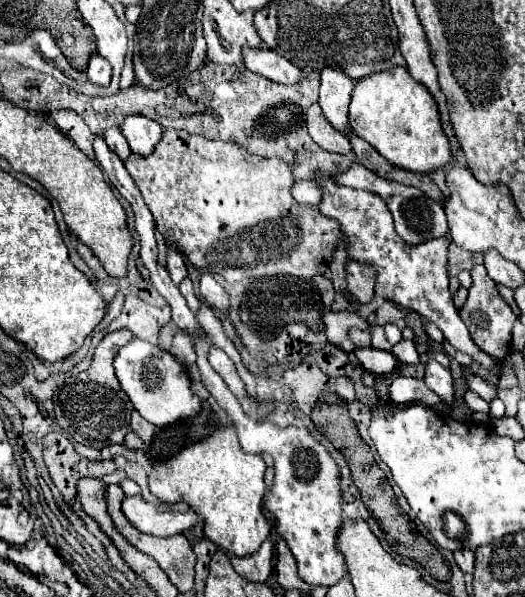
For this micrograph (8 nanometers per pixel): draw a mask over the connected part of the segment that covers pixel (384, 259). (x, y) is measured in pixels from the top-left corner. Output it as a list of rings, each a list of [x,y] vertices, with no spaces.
[[[316,173],[316,183],[322,189],[322,199],[318,203],[318,211],[324,217],[332,217],[338,221],[340,231],[344,233],[346,249],[352,259],[360,259],[366,263],[372,263],[378,271],[378,283],[376,283],[376,295],[398,303],[404,309],[412,309],[432,321],[444,337],[458,349],[474,357],[476,363],[484,365],[486,369],[500,373],[502,365],[498,361],[492,361],[492,357],[482,355],[482,351],[472,343],[468,327],[458,315],[458,309],[452,303],[452,295],[448,291],[448,237],[440,239],[428,239],[418,245],[406,243],[394,229],[392,215],[384,203],[384,199],[378,193],[364,191],[364,189],[350,189],[344,185],[338,185],[332,181],[330,175]]]

